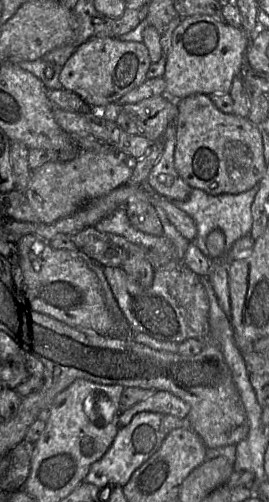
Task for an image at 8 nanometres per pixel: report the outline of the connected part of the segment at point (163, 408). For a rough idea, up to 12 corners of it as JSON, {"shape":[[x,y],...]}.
{"shape":[[168,391],[155,393],[119,416],[119,427],[142,411],[186,418],[190,405]]}

